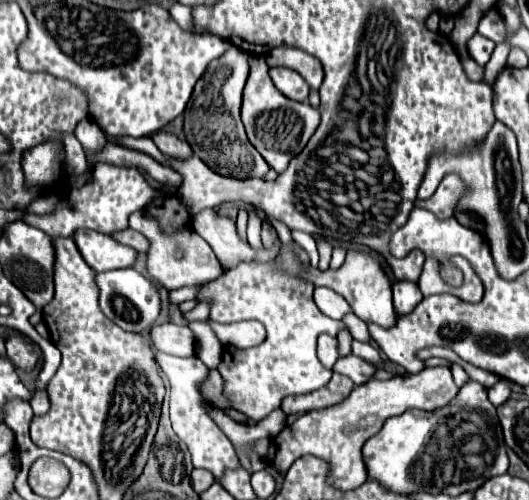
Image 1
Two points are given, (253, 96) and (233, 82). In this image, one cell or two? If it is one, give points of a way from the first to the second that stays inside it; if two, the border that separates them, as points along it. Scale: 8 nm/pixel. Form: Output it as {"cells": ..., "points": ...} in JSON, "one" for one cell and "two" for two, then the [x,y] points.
{"cells":"two","points":[[249,54],[249,76],[243,91],[241,119],[249,141],[270,165],[270,168]]}

